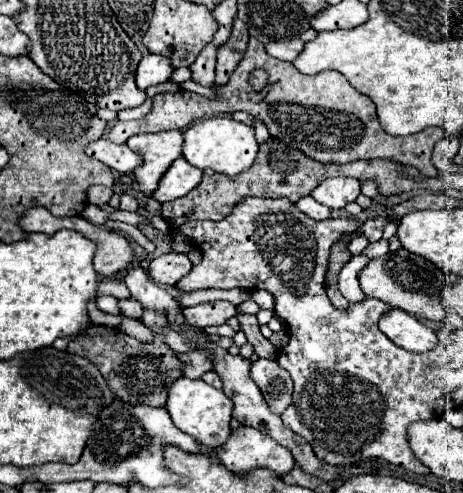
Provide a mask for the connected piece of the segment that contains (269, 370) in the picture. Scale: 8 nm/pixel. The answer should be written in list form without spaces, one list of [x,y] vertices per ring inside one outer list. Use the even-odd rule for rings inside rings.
[[[256,360],[252,362],[252,378],[258,384],[266,404],[272,412],[282,414],[292,398],[292,378],[276,360]]]

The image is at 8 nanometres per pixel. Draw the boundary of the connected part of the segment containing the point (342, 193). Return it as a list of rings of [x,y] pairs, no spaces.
[[[328,178],[318,184],[314,198],[328,208],[344,208],[360,194],[360,182],[356,178]]]

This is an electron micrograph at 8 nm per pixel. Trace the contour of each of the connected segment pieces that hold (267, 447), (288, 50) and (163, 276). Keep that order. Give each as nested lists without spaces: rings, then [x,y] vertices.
[[[238,426],[228,440],[216,448],[220,462],[234,474],[246,474],[254,468],[268,468],[284,476],[294,468],[294,456],[260,430]]]
[[[292,38],[292,40],[274,40],[274,42],[268,42],[266,46],[266,52],[278,60],[288,60],[292,62],[300,50],[304,48],[304,42],[300,38]]]
[[[162,254],[156,256],[148,266],[148,276],[162,286],[174,286],[182,276],[186,276],[192,268],[192,262],[184,254]]]

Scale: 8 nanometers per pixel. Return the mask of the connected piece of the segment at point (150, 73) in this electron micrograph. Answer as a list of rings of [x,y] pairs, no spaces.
[[[148,54],[140,60],[136,70],[136,84],[140,90],[146,90],[148,86],[156,86],[166,82],[172,76],[174,68],[168,58],[158,54]]]

